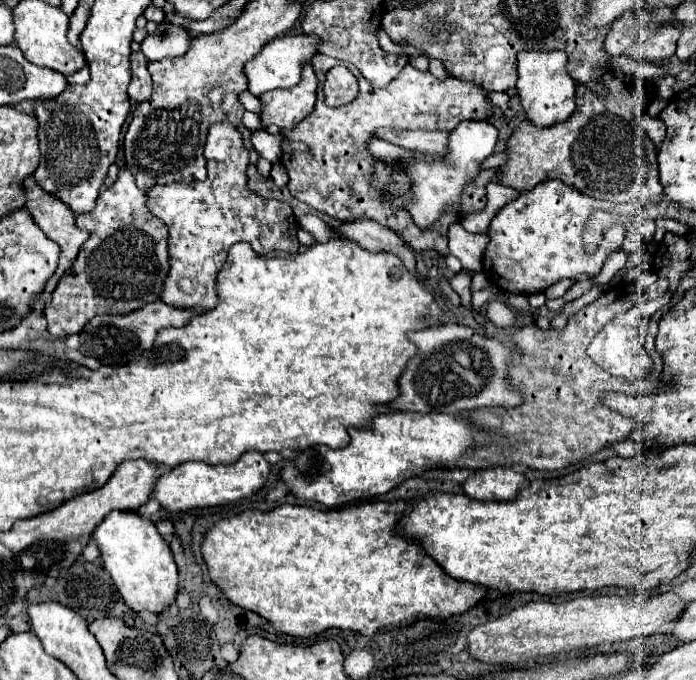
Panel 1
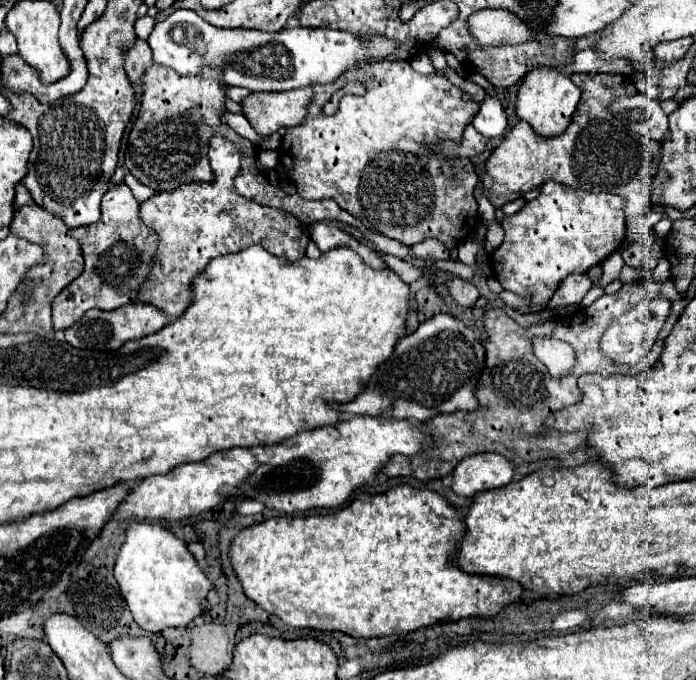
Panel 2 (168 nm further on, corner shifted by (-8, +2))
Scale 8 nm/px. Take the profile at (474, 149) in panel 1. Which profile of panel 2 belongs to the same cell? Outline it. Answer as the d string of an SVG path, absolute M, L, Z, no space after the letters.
M487 96L481 102L481 108L473 120L473 126L477 132L481 132L489 140L503 136L505 126L507 126L507 118L501 108L501 102L495 96Z

